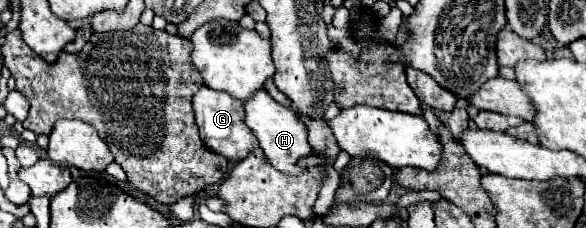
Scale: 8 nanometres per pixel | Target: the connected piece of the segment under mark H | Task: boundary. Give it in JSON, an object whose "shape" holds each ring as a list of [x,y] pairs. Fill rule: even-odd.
{"shape":[[[258,91],[250,101],[244,103],[244,109],[246,109],[246,125],[258,137],[258,143],[266,159],[272,163],[272,167],[288,175],[300,175],[302,167],[298,167],[298,161],[312,153],[306,123],[300,121],[292,109],[286,109],[284,105],[276,103],[266,91]]]}

